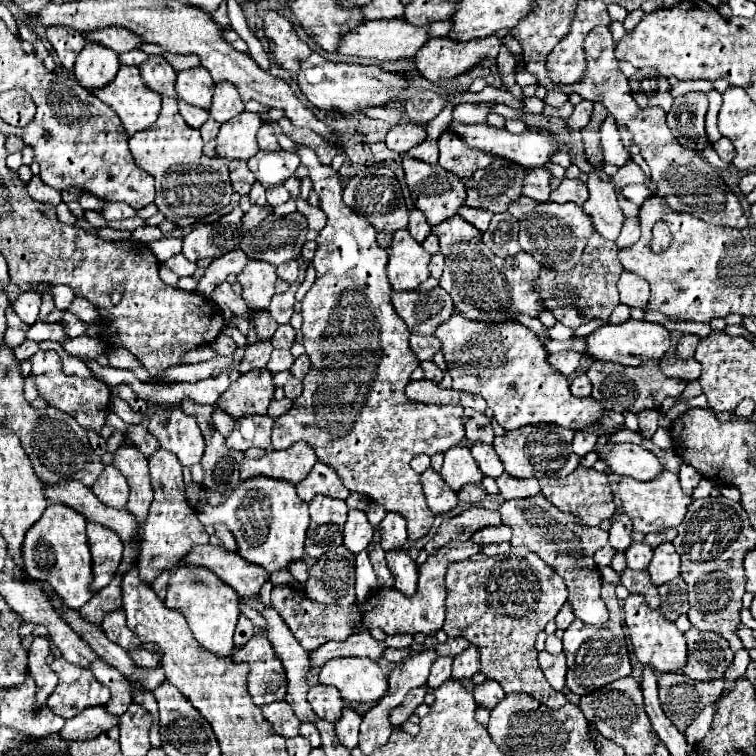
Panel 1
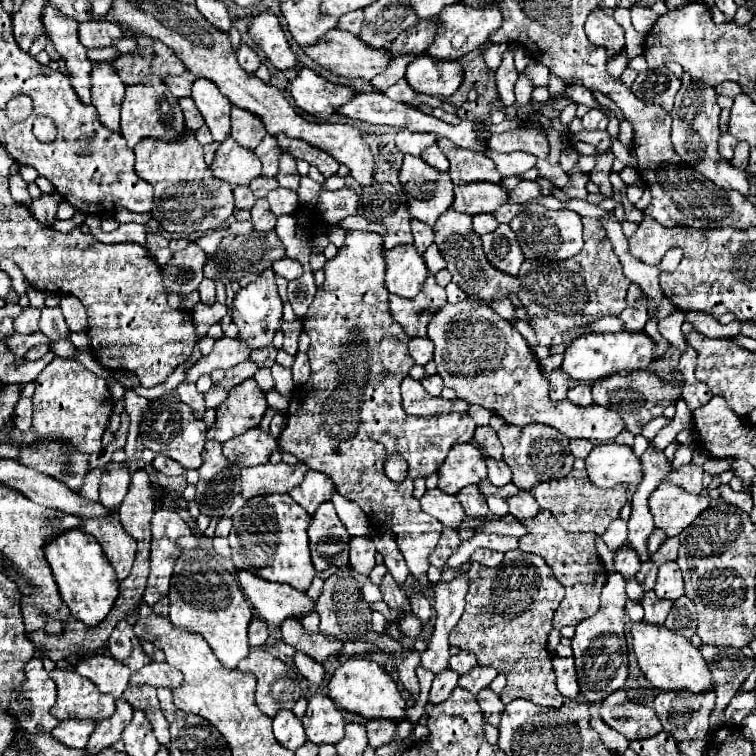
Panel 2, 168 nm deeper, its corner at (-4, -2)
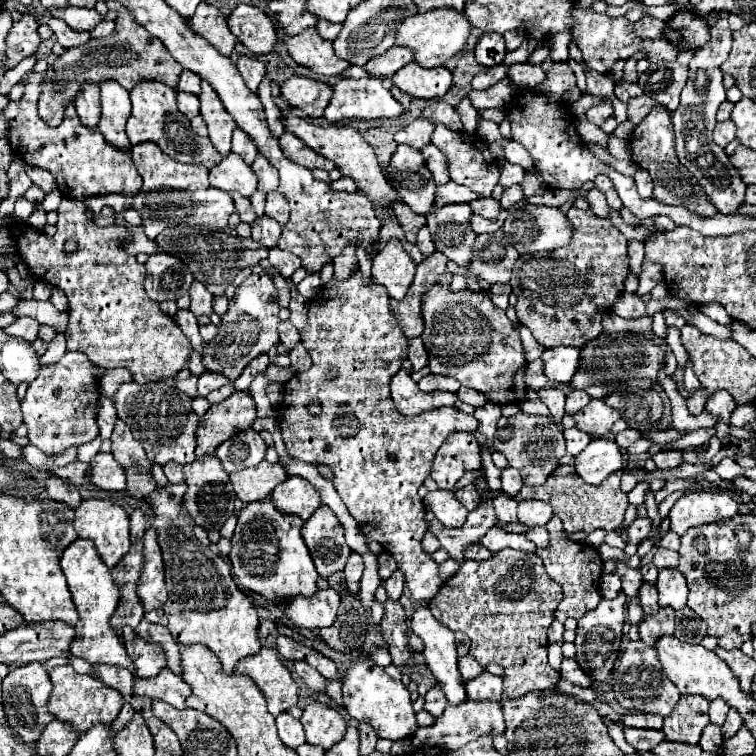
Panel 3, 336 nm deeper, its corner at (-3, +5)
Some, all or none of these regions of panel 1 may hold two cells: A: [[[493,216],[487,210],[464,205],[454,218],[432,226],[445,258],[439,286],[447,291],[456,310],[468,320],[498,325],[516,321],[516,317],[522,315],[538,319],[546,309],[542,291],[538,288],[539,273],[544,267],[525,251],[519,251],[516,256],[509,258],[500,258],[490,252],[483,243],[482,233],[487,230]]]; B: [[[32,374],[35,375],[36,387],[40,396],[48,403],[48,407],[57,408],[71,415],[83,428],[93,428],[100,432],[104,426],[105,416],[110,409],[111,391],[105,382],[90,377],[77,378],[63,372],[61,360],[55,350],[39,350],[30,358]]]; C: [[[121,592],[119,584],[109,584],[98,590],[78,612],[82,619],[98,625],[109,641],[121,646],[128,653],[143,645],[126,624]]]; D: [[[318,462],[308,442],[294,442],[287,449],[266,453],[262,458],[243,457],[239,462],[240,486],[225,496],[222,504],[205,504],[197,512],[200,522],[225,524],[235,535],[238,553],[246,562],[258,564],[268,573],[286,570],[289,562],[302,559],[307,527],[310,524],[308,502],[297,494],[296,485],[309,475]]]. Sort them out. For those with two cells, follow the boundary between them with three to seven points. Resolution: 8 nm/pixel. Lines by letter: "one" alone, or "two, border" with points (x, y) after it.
A: two, border (458, 215), (471, 223), (481, 233)
B: one
C: two, border (121, 609), (109, 611), (102, 618), (99, 625)
D: two, border (241, 481), (247, 477), (261, 474), (279, 479), (287, 479), (295, 485)

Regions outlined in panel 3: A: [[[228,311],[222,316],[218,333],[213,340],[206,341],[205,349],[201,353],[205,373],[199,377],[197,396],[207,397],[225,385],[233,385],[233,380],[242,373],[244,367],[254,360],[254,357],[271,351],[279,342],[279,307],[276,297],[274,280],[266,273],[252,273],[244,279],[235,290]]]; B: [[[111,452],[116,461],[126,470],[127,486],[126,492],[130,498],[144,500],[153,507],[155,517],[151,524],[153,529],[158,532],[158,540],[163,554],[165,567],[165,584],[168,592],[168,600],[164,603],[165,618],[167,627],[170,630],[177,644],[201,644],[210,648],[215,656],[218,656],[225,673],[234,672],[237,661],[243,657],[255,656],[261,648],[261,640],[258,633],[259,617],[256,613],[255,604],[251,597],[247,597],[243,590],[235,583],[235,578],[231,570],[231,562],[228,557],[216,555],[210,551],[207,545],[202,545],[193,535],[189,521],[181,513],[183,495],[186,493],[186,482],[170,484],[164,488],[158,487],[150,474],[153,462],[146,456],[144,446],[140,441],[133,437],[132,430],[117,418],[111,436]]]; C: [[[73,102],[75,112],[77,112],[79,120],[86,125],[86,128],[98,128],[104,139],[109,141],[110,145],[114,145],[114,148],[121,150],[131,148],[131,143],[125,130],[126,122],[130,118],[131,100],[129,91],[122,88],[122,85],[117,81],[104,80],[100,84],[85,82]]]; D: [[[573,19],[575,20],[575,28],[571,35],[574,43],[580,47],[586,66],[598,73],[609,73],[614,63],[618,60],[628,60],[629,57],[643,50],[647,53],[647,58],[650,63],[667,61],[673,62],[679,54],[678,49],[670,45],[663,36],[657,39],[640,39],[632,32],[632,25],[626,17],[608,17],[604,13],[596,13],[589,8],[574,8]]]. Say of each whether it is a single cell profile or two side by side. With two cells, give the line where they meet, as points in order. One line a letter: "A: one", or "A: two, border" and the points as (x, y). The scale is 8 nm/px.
A: two, border (206, 370), (221, 371), (232, 380)
B: one
C: two, border (99, 84), (100, 113), (97, 127)
D: one

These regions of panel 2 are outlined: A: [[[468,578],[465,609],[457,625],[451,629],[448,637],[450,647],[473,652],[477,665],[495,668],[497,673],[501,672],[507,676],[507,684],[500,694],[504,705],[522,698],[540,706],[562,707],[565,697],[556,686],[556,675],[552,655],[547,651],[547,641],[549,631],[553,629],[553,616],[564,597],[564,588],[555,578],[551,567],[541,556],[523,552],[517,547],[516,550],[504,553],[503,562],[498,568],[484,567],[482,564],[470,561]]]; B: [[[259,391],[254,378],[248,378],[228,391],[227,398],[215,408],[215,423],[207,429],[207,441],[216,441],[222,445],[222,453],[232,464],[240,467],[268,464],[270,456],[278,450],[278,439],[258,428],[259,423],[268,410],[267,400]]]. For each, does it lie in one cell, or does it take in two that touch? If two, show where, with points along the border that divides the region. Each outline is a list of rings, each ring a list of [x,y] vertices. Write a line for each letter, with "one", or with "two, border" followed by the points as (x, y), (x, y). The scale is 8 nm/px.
A: one
B: two, border (257, 427), (250, 427), (243, 433), (235, 435), (221, 444)

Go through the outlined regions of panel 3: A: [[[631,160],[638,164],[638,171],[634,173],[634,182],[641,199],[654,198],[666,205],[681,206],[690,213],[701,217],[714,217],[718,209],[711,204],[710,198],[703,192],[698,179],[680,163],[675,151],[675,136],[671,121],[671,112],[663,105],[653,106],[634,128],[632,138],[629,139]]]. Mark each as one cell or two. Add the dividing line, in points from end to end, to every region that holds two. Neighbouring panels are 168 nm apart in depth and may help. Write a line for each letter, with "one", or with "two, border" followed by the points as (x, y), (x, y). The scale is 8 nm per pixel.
A: two, border (640, 168), (643, 168), (650, 176), (652, 184), (651, 197)

